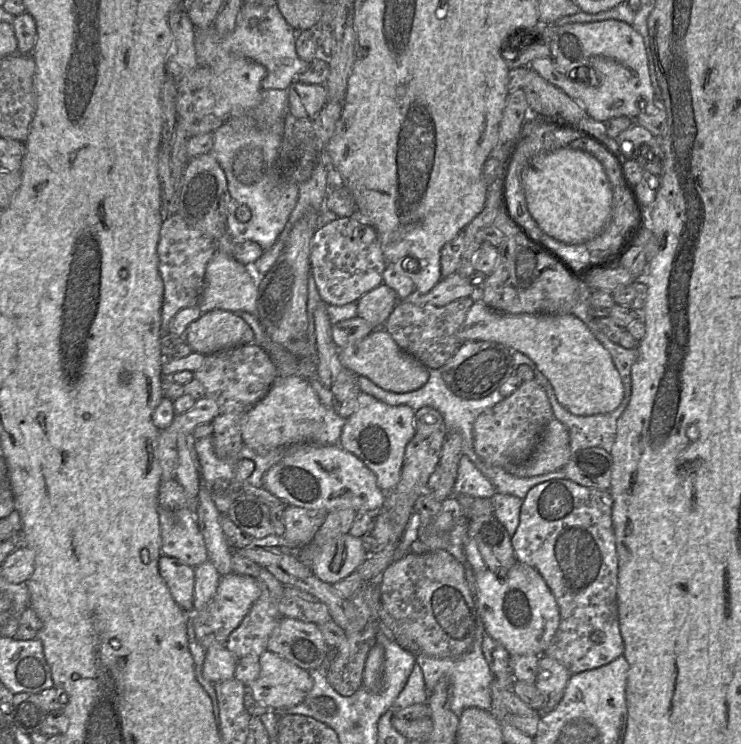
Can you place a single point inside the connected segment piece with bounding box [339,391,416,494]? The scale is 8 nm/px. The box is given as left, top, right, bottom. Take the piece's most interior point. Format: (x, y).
(377, 433)

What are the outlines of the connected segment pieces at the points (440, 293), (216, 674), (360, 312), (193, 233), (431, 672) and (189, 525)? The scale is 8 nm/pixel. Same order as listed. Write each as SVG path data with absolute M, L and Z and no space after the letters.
M454 273L442 278L428 293L420 294L414 291L403 301L418 306L431 304L440 307L461 298L470 297L472 290L469 277Z
M213 642L205 649L203 677L212 684L221 683L234 678L236 660L233 654L218 642Z
M381 283L357 301L357 316L368 321L375 329L383 328L398 302L395 291Z
M178 212L163 222L157 247L158 268L164 283L164 299L161 308L163 334L168 333L170 322L178 312L198 305L205 271L215 251L215 242L190 227Z
M475 637L471 649L457 658L436 658L427 654L414 654L416 662L423 671L427 698L431 695L440 678L446 677L450 680L453 686L451 709L458 717L470 707L483 710L491 709L491 685L494 676L482 651L482 639L483 637Z
M189 507L179 510L159 508L161 554L173 557L182 563L195 568L208 560L207 547L200 532L197 520Z

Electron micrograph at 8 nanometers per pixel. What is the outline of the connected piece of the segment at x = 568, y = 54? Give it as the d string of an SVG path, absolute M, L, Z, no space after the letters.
M623 21L554 25L549 56L532 60L529 67L580 104L596 121L606 122L621 116L635 119L641 112L655 110L643 38Z

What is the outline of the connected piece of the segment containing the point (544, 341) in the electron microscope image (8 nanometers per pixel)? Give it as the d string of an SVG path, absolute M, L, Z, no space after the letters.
M475 300L457 331L461 343L491 341L503 344L528 356L551 383L557 400L577 416L605 414L614 411L624 395L623 383L610 353L596 339L587 325L573 314L509 314L498 312L481 300Z

